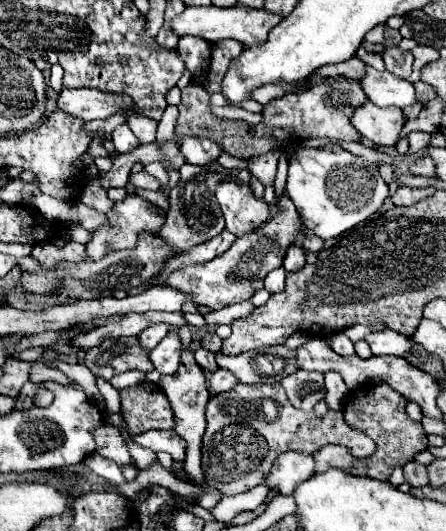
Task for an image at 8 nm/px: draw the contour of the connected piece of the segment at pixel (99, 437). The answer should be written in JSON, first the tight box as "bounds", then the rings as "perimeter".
{"bounds":[96,425,136,467],"perimeter":[[[102,425],[96,431],[96,453],[116,461],[120,467],[134,467],[136,461],[132,459],[128,445],[122,433],[114,425]]]}

